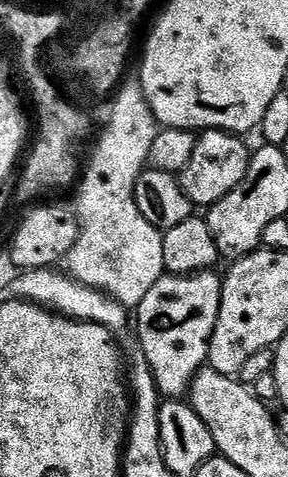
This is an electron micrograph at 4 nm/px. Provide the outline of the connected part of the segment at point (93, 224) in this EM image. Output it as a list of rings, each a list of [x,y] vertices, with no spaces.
[[[140,80],[128,81],[116,90],[109,122],[97,146],[96,141],[92,146],[79,178],[75,212],[81,223],[81,234],[75,247],[65,256],[63,265],[68,276],[100,293],[109,294],[133,311],[166,272],[162,230],[147,223],[143,211],[139,211],[139,203],[135,203],[135,183],[149,165],[159,126]]]

